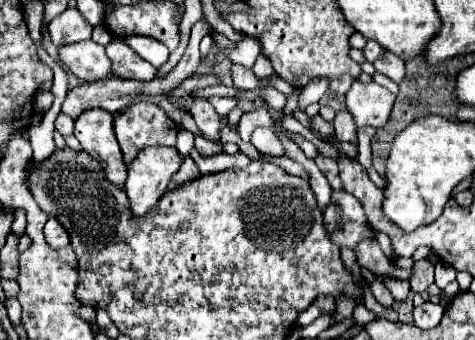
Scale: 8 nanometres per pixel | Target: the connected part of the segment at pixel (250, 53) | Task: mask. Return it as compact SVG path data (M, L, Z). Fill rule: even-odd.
M244 37L244 41L238 43L238 49L224 49L224 51L230 57L230 61L244 67L252 67L256 57L260 55L260 43L254 41L254 37Z

